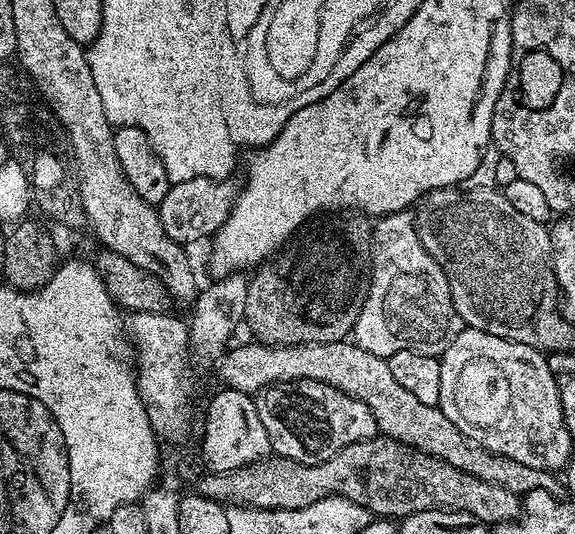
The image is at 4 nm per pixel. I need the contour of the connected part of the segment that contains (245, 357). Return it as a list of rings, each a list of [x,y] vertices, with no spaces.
[[[339,340],[333,344],[295,344],[287,348],[277,344],[240,344],[229,347],[218,363],[220,376],[227,387],[259,394],[264,388],[273,384],[289,384],[291,380],[317,380],[323,384],[342,390],[347,396],[353,396],[362,402],[374,414],[377,429],[387,439],[396,440],[408,448],[424,452],[427,456],[438,457],[448,465],[462,470],[492,485],[500,485],[510,493],[523,496],[534,489],[545,489],[557,493],[558,479],[551,472],[525,466],[505,455],[494,455],[480,445],[467,440],[461,431],[444,414],[438,406],[426,406],[418,402],[390,374],[387,359],[362,350],[355,342]]]

